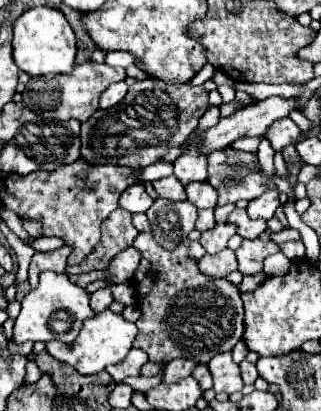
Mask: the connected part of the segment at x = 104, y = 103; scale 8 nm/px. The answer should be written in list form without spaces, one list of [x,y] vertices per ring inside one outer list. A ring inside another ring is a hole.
[[[116,82],[116,84],[112,84],[110,88],[106,88],[106,90],[102,92],[102,96],[100,96],[100,108],[106,110],[106,108],[116,106],[116,102],[120,102],[120,100],[124,98],[126,90],[128,90],[126,82]]]

